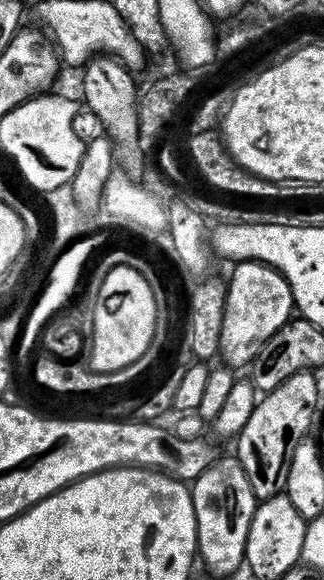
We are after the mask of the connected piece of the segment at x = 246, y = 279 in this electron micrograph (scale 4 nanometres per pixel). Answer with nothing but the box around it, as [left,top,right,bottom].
[218,260,295,364]

